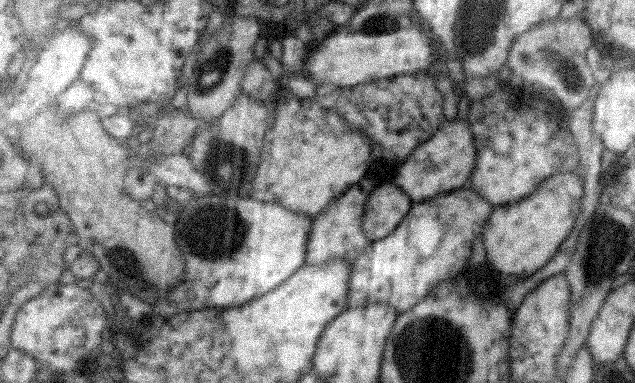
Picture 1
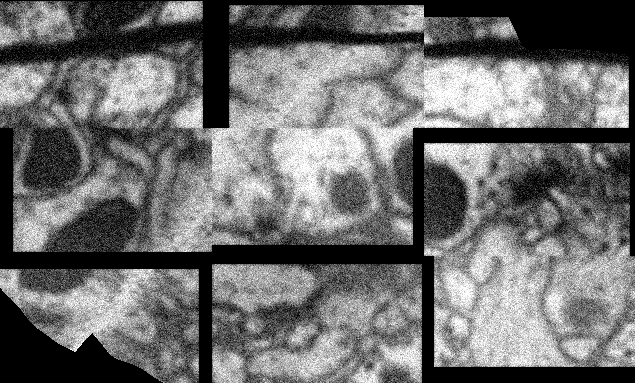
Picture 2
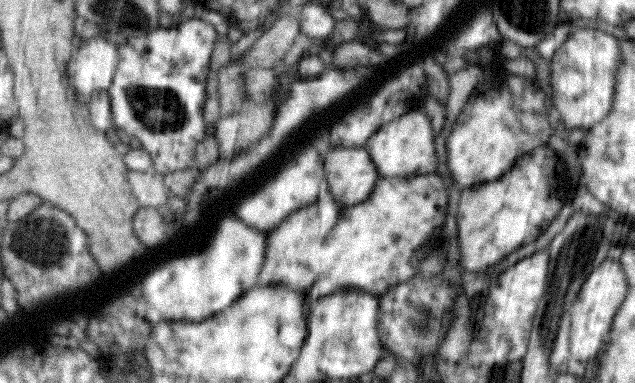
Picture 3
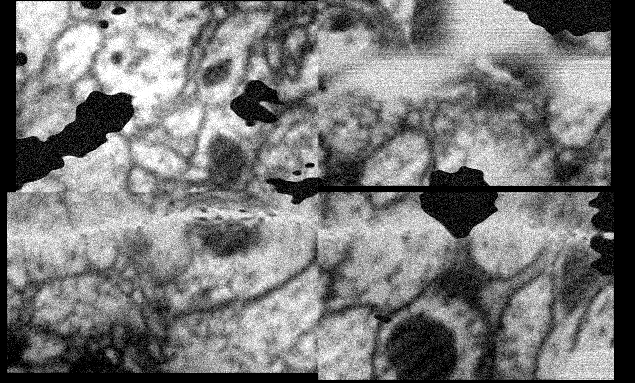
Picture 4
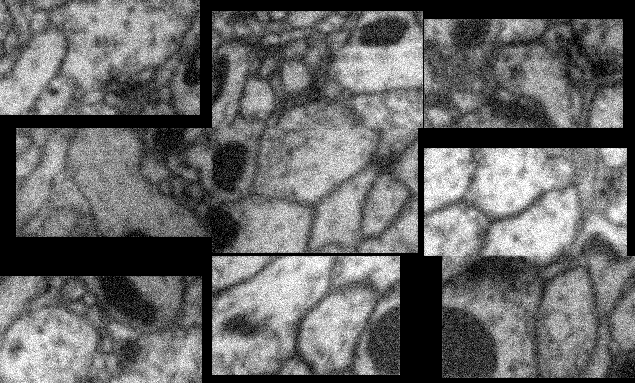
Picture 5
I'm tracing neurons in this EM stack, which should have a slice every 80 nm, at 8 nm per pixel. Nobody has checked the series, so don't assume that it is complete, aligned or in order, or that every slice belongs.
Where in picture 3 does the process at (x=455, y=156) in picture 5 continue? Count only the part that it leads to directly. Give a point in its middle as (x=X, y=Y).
(x=404, y=148)

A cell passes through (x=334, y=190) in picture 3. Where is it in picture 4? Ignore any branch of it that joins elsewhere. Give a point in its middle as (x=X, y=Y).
(x=347, y=209)

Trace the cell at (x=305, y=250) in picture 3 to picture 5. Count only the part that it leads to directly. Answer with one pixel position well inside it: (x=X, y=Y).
(x=338, y=221)

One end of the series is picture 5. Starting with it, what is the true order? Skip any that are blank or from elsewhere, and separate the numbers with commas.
5, 1, 4, 2, 3

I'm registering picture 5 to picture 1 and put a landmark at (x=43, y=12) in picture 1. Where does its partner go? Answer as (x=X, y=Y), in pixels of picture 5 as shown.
(x=31, y=0)

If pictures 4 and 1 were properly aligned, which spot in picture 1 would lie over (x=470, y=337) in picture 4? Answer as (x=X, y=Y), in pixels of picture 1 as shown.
(x=481, y=341)

